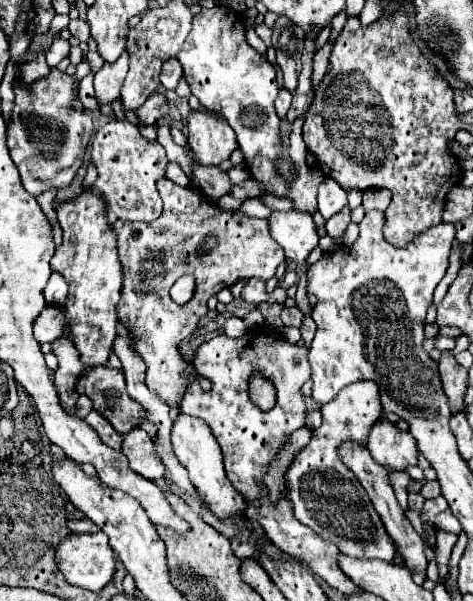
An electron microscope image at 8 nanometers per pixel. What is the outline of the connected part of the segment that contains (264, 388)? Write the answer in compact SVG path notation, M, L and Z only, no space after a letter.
M253 372L249 378L249 398L261 410L271 410L277 400L275 384L271 384L271 380L267 380L261 372Z

